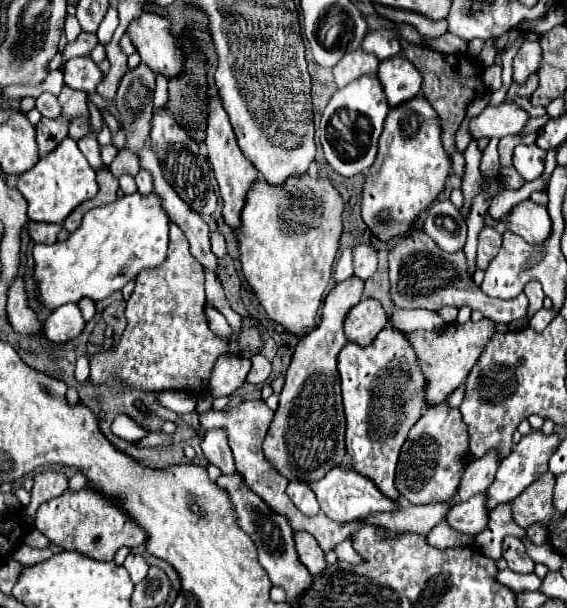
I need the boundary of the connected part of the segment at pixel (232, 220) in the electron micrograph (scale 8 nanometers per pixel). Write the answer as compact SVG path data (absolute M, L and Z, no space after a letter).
M209 98L209 116L207 116L207 138L205 138L205 146L207 146L207 160L211 162L211 168L215 172L217 184L219 184L219 192L221 192L221 200L223 200L223 218L231 228L237 228L239 224L239 214L241 214L241 204L245 204L245 192L251 188L251 184L257 180L257 170L253 164L249 164L249 160L243 156L241 148L237 146L235 140L235 132L229 124L227 112L221 106L219 98Z

